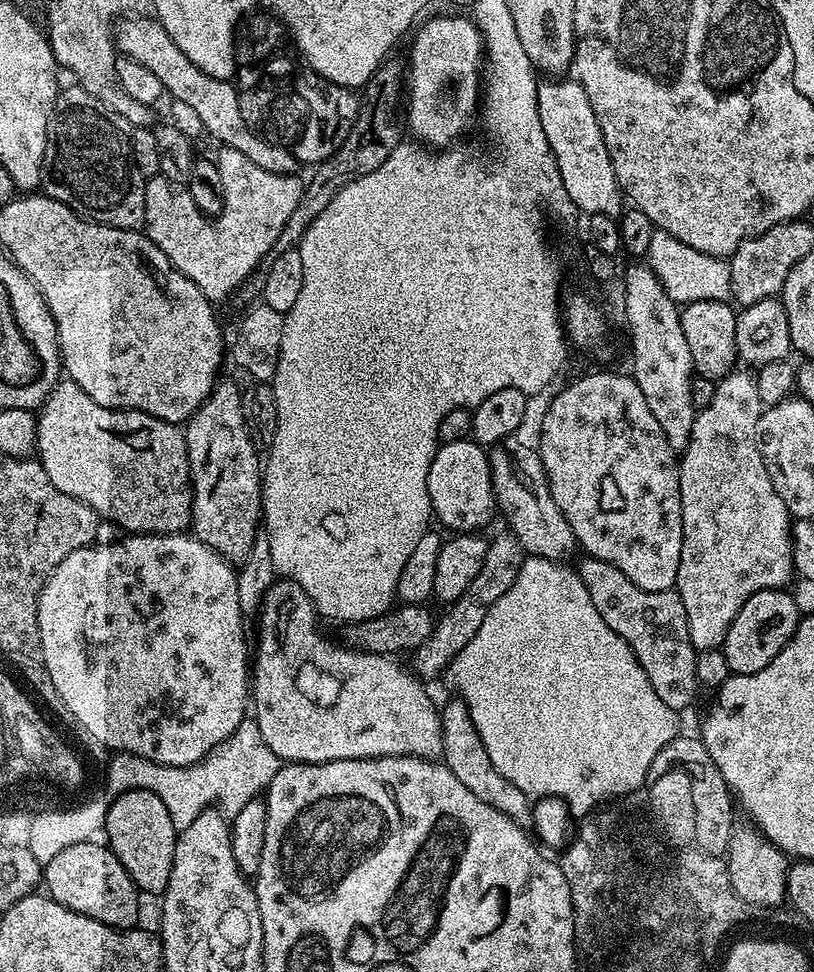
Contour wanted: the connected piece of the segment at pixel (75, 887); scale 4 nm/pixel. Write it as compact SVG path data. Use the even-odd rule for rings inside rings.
M78 844L58 850L58 854L43 865L42 884L48 887L46 892L51 899L111 928L131 928L139 921L136 919L140 916L141 893L109 847Z

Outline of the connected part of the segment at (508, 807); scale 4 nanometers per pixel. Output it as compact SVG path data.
M453 698L445 708L439 709L439 714L440 733L444 739L442 763L466 786L466 790L477 795L482 802L506 814L520 827L531 827L533 805L530 798L494 770L494 762L490 762L490 754L486 754L486 746L482 746L482 738L476 732L470 710L464 705L464 701Z

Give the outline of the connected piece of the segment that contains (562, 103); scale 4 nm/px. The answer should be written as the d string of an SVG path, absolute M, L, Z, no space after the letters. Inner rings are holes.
M548 78L545 84L543 81L536 86L542 130L546 130L546 142L550 142L550 150L556 155L562 186L566 186L566 194L577 209L581 208L581 213L597 212L619 217L622 211L622 189L616 181L598 118L594 118L594 110L580 81L575 78L564 79L568 78Z

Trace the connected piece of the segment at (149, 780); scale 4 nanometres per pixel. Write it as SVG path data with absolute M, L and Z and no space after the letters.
M246 716L234 734L225 740L222 748L224 752L223 768L216 764L213 768L207 768L207 763L201 762L190 768L168 767L165 764L152 763L148 759L142 759L140 756L130 755L128 753L115 753L106 768L104 776L104 786L102 792L105 796L115 800L117 796L121 796L123 792L130 792L133 788L145 788L154 794L158 794L158 798L162 798L162 802L168 804L170 810L170 818L174 822L174 826L178 830L182 830L186 826L190 826L190 822L194 822L194 818L198 818L198 814L206 811L204 804L204 792L208 796L212 796L216 792L215 807L219 809L225 817L231 818L238 814L238 810L242 810L242 806L246 806L246 802L257 799L260 793L267 789L268 783L274 778L274 774L282 767L282 762L277 758L272 750L261 738L261 730L253 717Z

